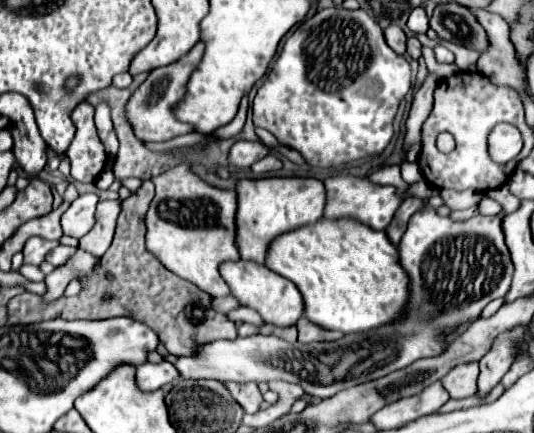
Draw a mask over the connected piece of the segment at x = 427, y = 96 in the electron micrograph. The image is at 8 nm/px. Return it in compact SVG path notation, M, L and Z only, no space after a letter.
M427 75L425 83L421 85L421 89L415 93L413 97L413 105L411 105L411 111L409 111L409 117L407 117L407 133L405 133L405 143L403 143L403 151L407 153L421 137L421 125L425 123L425 119L429 117L431 113L431 107L433 107L433 89L437 85L437 75Z

